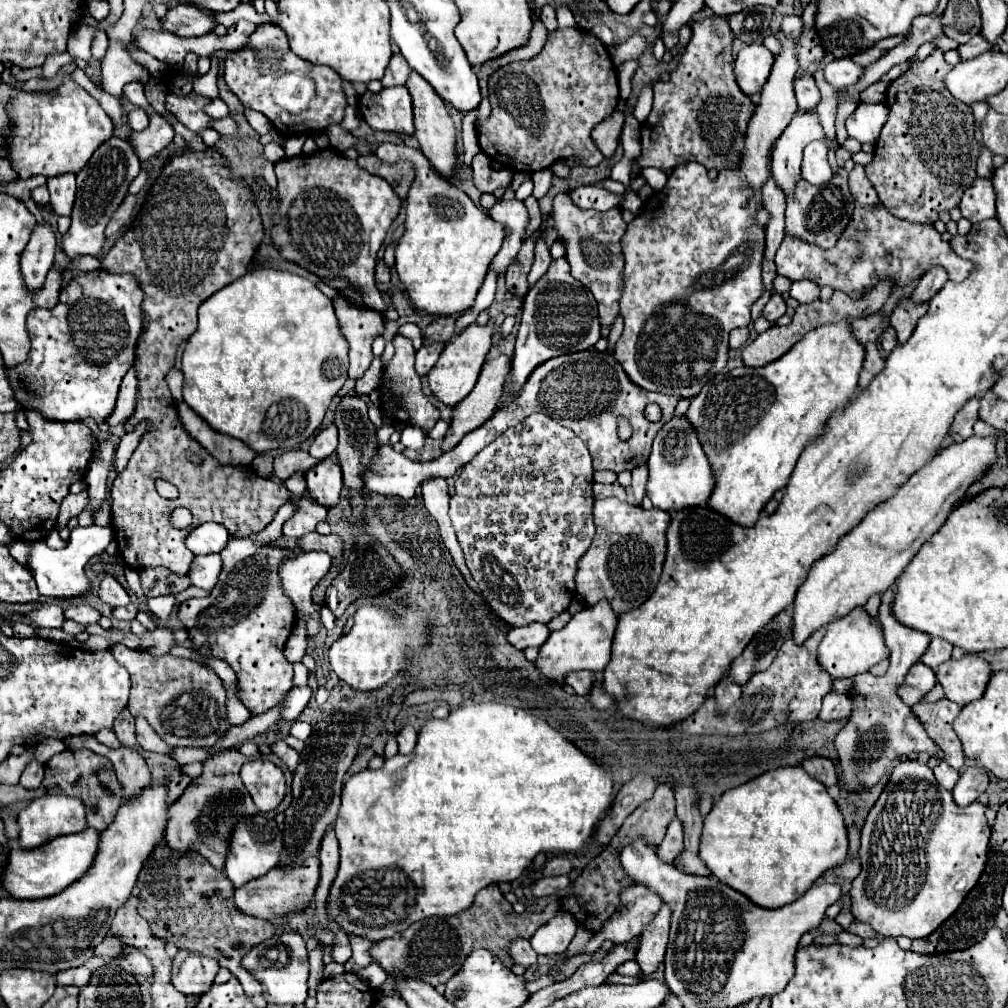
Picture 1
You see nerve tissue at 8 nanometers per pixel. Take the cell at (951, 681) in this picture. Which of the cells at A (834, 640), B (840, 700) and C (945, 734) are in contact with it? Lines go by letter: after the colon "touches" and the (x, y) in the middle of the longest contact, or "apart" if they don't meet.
A: apart
B: apart
C: touches (952, 701)

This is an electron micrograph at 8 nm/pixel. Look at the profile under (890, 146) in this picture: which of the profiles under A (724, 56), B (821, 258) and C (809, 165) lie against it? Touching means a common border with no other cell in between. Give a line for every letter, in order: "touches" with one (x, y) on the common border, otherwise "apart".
A: apart
B: touches (886, 207)
C: apart

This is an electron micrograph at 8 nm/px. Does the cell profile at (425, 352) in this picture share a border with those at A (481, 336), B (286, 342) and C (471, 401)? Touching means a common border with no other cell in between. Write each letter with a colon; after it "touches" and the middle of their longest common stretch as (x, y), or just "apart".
A: touches (437, 359)
B: apart
C: apart

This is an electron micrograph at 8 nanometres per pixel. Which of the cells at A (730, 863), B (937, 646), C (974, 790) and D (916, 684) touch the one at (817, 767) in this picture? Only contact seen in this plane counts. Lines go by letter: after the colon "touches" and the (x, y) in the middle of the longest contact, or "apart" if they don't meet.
A: touches (812, 777)
B: apart
C: apart
D: apart

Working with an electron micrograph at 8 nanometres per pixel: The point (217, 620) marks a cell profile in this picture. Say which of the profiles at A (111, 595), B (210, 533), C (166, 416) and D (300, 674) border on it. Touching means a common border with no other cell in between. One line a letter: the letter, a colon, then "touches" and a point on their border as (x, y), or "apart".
A: apart
B: touches (225, 546)
C: touches (242, 537)
D: touches (292, 676)

